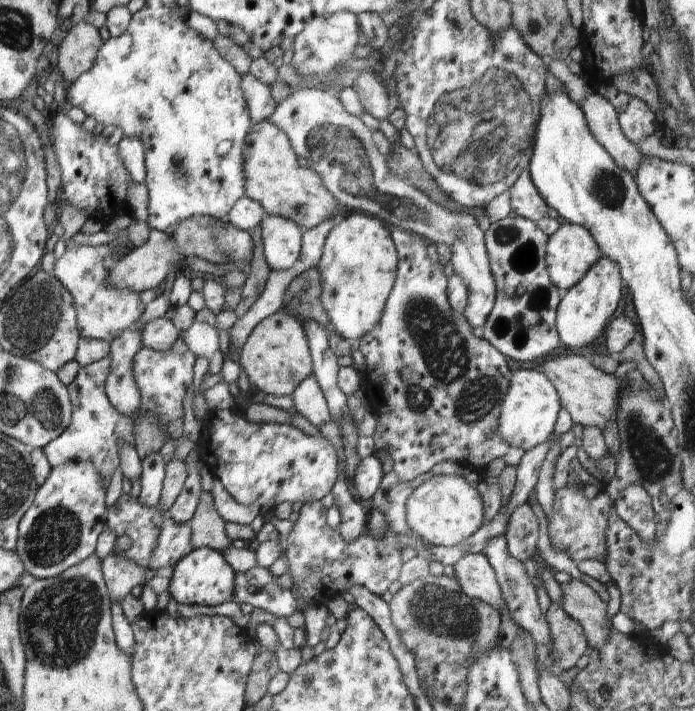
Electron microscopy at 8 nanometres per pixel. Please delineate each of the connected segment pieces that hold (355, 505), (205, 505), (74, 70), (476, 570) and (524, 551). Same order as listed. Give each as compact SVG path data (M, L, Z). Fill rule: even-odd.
M340 471L331 493L334 495L334 503L340 510L342 522L338 532L346 542L354 542L358 536L365 532L366 521L368 520L367 509L363 508L348 488L346 472Z
M202 492L196 512L187 524L192 528L190 544L194 549L207 547L224 554L233 545L233 541L226 534L226 522L218 514L211 492Z
M86 20L72 26L58 48L55 68L62 72L67 84L74 83L94 66L104 41L98 28Z
M466 554L466 556L454 565L456 579L462 588L462 592L469 598L476 598L492 606L502 615L502 607L506 608L498 578L494 568L490 566L488 558L484 554Z
M530 504L518 506L510 516L508 530L504 535L510 556L520 562L533 560L534 552L537 552L539 528L538 518Z

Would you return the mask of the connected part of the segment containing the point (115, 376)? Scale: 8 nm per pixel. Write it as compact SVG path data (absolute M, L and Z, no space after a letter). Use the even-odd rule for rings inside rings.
M134 322L132 328L124 330L124 334L118 334L110 342L110 371L105 381L105 390L111 406L120 414L130 417L138 414L138 404L142 404L142 394L138 392L138 384L134 384L134 360L136 354L142 350L142 338L140 330L143 326L140 322Z

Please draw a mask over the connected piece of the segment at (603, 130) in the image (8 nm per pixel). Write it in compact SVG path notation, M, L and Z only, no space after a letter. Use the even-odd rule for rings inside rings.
M594 92L582 98L580 109L584 112L590 132L594 134L598 143L604 146L604 150L608 152L618 168L636 176L638 166L644 160L645 155L638 150L636 144L632 144L624 136L614 106L606 98Z

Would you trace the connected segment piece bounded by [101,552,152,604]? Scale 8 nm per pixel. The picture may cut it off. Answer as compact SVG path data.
M108 554L101 561L101 570L108 590L110 600L118 604L131 594L134 586L147 584L150 581L149 568L140 568L134 560L114 554Z

